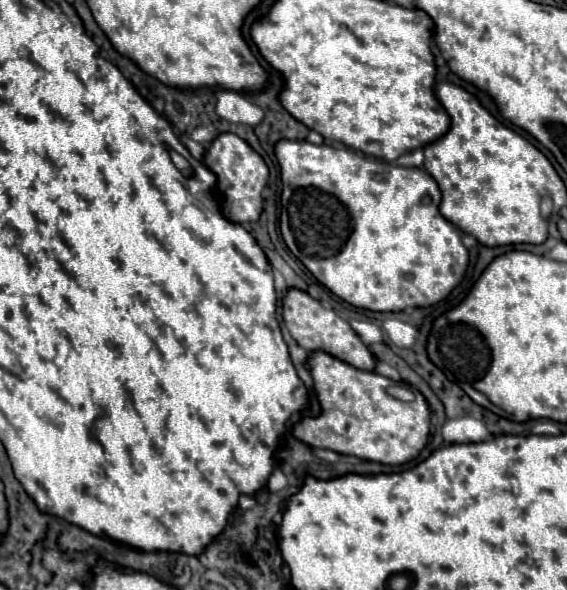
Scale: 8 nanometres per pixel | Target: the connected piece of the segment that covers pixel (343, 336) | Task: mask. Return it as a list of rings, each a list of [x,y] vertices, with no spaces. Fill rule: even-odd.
[[[298,289],[288,291],[288,295],[284,299],[282,317],[284,317],[284,325],[290,331],[290,335],[306,351],[324,351],[352,367],[358,367],[364,371],[374,371],[376,359],[370,353],[370,349],[362,343],[362,339],[356,335],[356,331],[350,327],[350,323],[346,319],[342,319],[334,309],[322,307],[322,303],[312,299],[306,291],[298,291]]]

